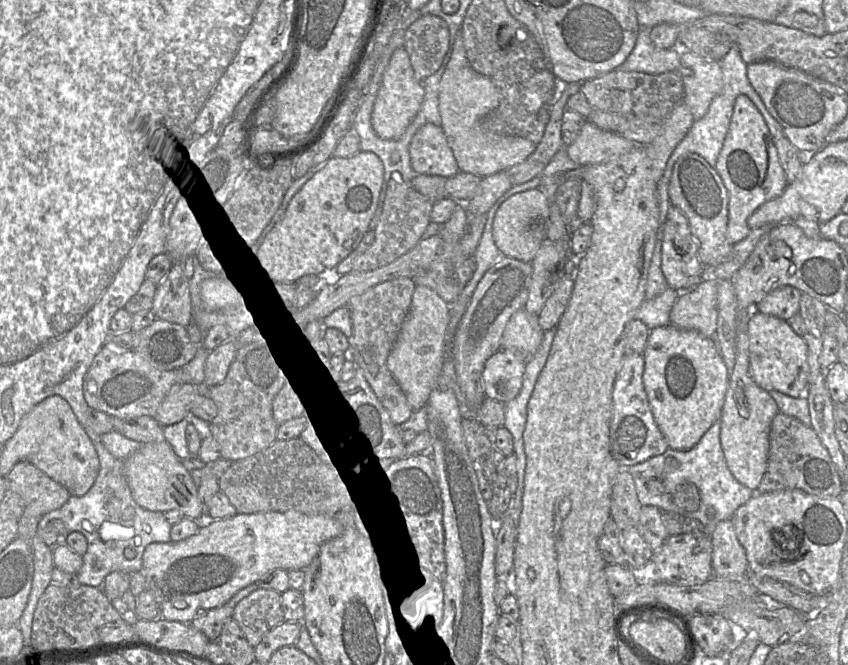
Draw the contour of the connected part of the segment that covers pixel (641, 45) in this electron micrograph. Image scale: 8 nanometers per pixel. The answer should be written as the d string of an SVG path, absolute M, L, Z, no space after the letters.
M640 26L636 44L626 60L615 70L661 74L681 69L681 50L661 49L651 39L652 28Z

